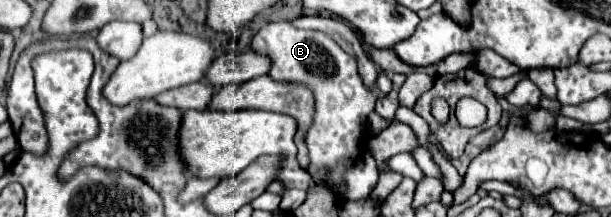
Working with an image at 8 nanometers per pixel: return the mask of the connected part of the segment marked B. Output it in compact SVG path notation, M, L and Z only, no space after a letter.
M270 23L262 27L252 45L254 53L266 55L272 61L268 75L274 81L282 83L298 83L306 85L314 95L314 121L306 131L306 147L308 147L308 173L326 171L324 187L342 197L344 189L344 173L348 165L342 161L354 163L362 155L362 141L366 137L366 119L374 111L374 95L362 85L358 77L356 61L344 53L328 35L320 31L300 31L290 23Z

